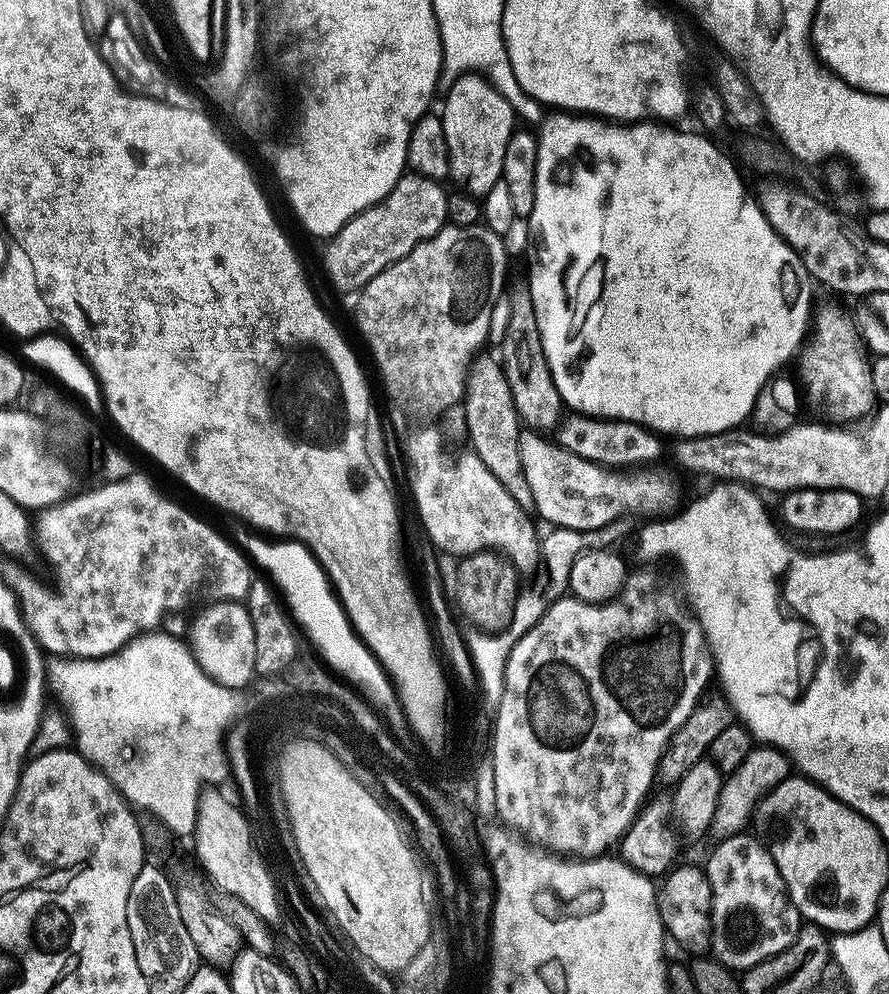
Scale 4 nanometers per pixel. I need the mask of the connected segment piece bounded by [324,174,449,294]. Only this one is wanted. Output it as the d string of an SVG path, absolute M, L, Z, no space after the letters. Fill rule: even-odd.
M405 174L400 181L374 206L362 210L338 234L327 241L324 248L324 268L328 271L328 276L332 279L332 284L336 288L341 288L346 294L352 294L360 289L366 282L378 274L385 271L394 262L398 262L418 246L426 238L438 234L438 230L449 223L448 219L448 192L445 185L438 180L431 180L425 176L415 174Z

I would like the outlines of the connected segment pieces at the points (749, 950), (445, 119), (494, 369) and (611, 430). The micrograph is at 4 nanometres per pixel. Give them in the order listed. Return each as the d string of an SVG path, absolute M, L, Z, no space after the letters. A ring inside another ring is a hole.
M748 835L723 837L706 863L712 891L710 952L717 962L736 974L786 950L802 927L800 912L788 896L788 887L782 882L782 874L778 874L778 866L774 866L774 858L755 835Z
M465 74L447 85L448 97L444 100L444 112L440 121L446 134L446 146L450 154L450 180L457 189L470 196L484 198L504 175L502 162L506 158L506 146L510 142L518 117L510 102L487 76Z
M481 354L473 360L472 368L468 371L463 408L464 424L468 427L468 438L472 442L471 451L482 458L486 470L490 470L490 474L494 474L494 478L502 482L506 494L510 494L510 498L514 498L514 502L518 502L524 512L535 513L534 494L530 494L530 485L526 483L526 474L522 470L522 454L518 450L522 423L511 398L504 365L495 355Z
M572 414L559 425L558 443L568 448L578 458L586 458L609 470L628 470L631 464L648 464L660 456L661 437L648 431L640 424L630 424L625 420L597 420L593 416Z

